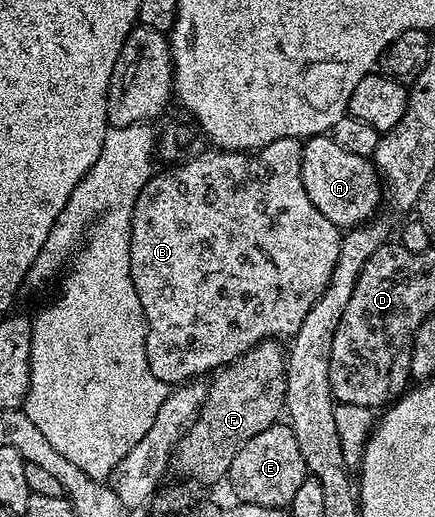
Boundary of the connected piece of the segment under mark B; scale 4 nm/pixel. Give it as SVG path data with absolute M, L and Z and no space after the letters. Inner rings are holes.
M300 138L277 139L277 143L269 143L265 147L247 152L220 151L214 147L208 150L208 153L199 153L196 157L189 158L184 165L176 164L174 167L167 167L164 173L156 172L137 195L131 212L129 267L137 299L141 299L141 307L147 320L147 358L153 375L168 383L182 383L214 374L257 343L294 337L297 327L301 327L301 319L305 319L305 315L309 315L309 307L313 307L313 303L321 299L333 275L333 267L337 267L341 230L339 226L329 223L329 219L325 219L325 215L321 215L317 207L313 207L309 191L305 191L305 183L301 179L303 141Z

